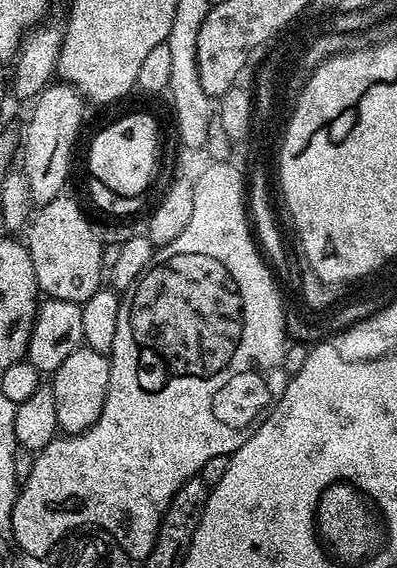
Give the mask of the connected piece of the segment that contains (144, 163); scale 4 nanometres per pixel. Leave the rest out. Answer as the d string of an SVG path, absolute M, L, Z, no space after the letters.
M125 114L118 122L105 126L89 142L89 174L101 180L112 192L123 196L144 195L154 185L161 160L162 131L149 114Z

